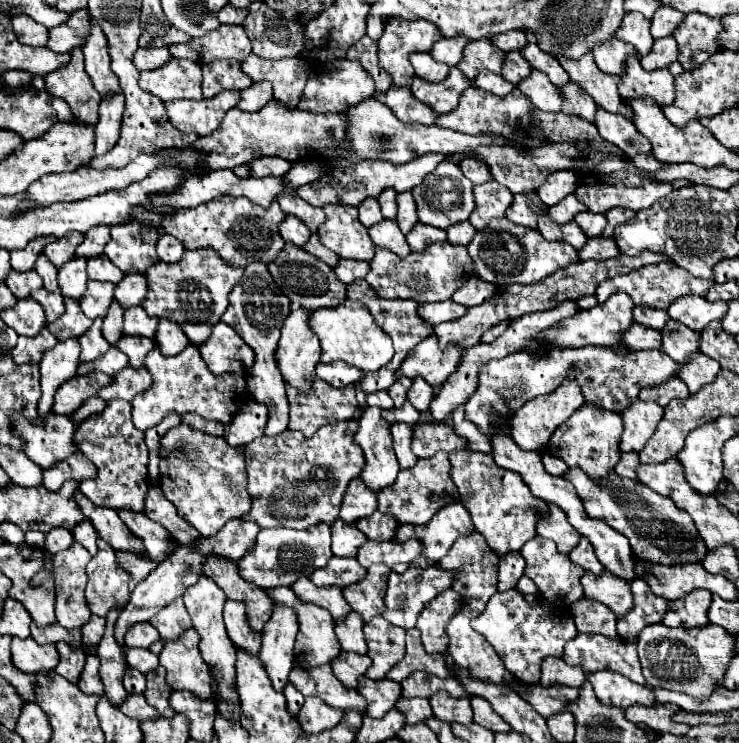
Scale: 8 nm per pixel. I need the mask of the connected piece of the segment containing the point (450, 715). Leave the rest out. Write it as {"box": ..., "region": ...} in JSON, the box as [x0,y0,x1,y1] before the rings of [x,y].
{"box":[429,692,473,724],"region":[[[437,692],[433,694],[433,698],[429,698],[429,704],[439,720],[461,724],[473,722],[473,710],[469,698],[449,698],[449,694],[445,692]]]}

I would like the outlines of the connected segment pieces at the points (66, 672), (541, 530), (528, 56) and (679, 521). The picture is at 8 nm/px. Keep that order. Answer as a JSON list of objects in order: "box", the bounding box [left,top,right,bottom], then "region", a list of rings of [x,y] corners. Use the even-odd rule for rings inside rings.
[{"box":[55,642,87,684],"region":[[[57,642],[55,646],[57,646],[59,656],[61,656],[55,672],[59,676],[67,678],[69,682],[77,684],[79,682],[79,676],[81,676],[81,670],[85,666],[87,654],[81,654],[81,650],[73,650],[73,646],[65,646],[65,642]]]},{"box":[537,504,581,554],"region":[[[547,504],[547,510],[543,514],[539,514],[537,534],[555,540],[557,548],[563,554],[569,554],[581,538],[577,534],[577,530],[573,530],[573,526],[569,526],[569,522],[565,518],[565,512],[557,510],[557,506],[549,506],[549,504]]]},{"box":[521,30,569,86],"region":[[[525,30],[525,34],[527,34],[529,42],[527,42],[525,50],[521,50],[523,58],[531,64],[531,68],[545,72],[555,86],[563,86],[569,80],[569,74],[565,74],[565,70],[559,66],[559,62],[553,58],[553,54],[545,54],[537,46],[537,40],[533,38],[533,34],[529,34],[529,30]]]},{"box":[563,468,707,566],"region":[[[569,468],[563,474],[563,478],[573,482],[591,518],[605,520],[613,530],[629,538],[635,558],[643,562],[657,562],[671,566],[681,562],[701,562],[703,556],[707,554],[707,546],[703,538],[697,534],[689,514],[679,510],[671,498],[653,492],[649,486],[633,482],[629,478],[621,478],[617,476],[617,472],[609,474],[609,478],[601,482],[601,486],[593,486],[593,482],[589,482],[589,476],[577,468]]]}]

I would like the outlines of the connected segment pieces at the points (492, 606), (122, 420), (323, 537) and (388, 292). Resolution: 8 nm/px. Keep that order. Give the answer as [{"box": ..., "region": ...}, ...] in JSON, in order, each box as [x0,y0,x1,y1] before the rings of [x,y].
[{"box":[471,590,577,684],"region":[[[507,590],[497,592],[489,598],[483,614],[473,618],[471,626],[495,648],[497,656],[503,660],[505,668],[521,682],[537,684],[541,674],[541,662],[547,656],[561,656],[563,646],[577,636],[575,622],[567,610],[557,610],[549,606],[549,602],[533,602],[529,604],[521,592]]]},{"box":[75,398,149,512],"region":[[[119,398],[109,400],[101,414],[93,414],[81,426],[77,426],[75,440],[79,450],[97,468],[97,476],[93,480],[79,482],[79,490],[83,490],[83,494],[97,506],[113,510],[127,508],[133,512],[141,512],[149,488],[147,486],[149,450],[145,444],[145,434],[137,430],[131,422],[131,404],[121,402]]]},{"box":[237,524,333,590],"region":[[[317,524],[307,530],[289,530],[289,528],[263,528],[257,538],[253,550],[245,554],[237,562],[241,578],[261,586],[265,590],[277,586],[291,586],[297,578],[313,574],[313,570],[323,568],[333,552],[329,550],[329,524]]]},{"box":[365,242,473,304],"region":[[[435,242],[433,246],[429,246],[429,250],[423,250],[421,254],[411,252],[403,260],[399,260],[391,250],[377,248],[369,264],[371,270],[365,280],[379,298],[413,298],[417,304],[449,300],[453,292],[473,276],[473,262],[467,254],[467,248],[455,246],[451,242]]]}]

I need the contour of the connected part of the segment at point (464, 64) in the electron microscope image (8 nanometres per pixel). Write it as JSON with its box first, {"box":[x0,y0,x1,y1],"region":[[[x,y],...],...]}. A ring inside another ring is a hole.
{"box":[457,38,505,80],"region":[[[489,38],[471,40],[463,50],[463,60],[457,64],[457,68],[469,78],[475,80],[479,72],[495,72],[501,74],[505,52],[497,50]]]}

